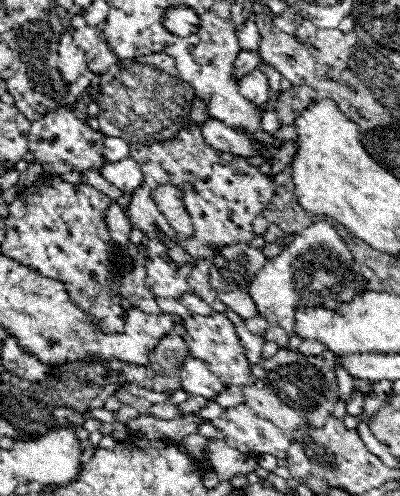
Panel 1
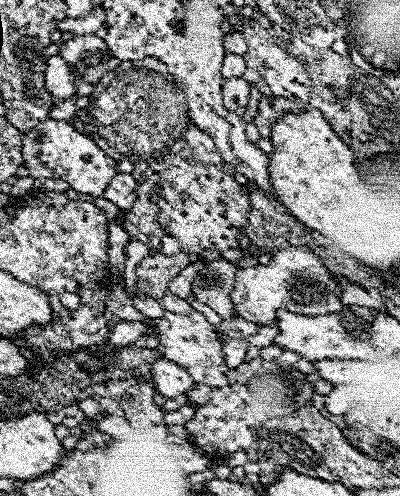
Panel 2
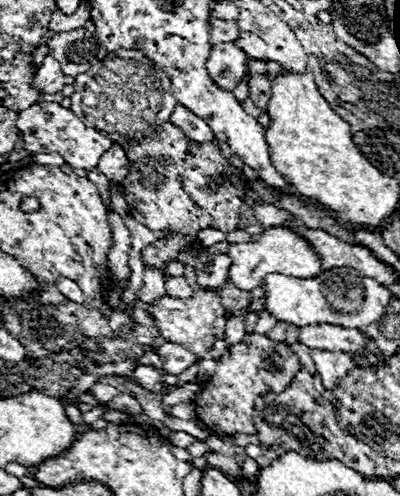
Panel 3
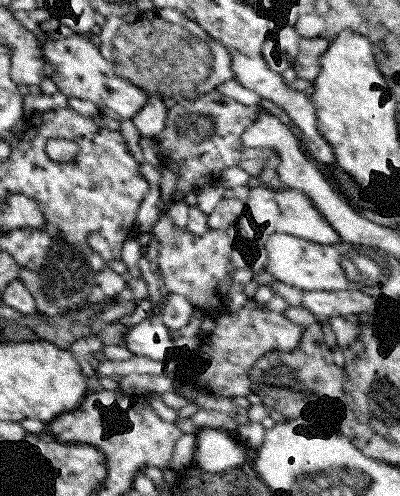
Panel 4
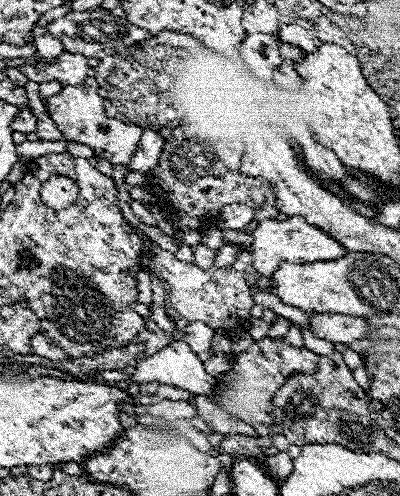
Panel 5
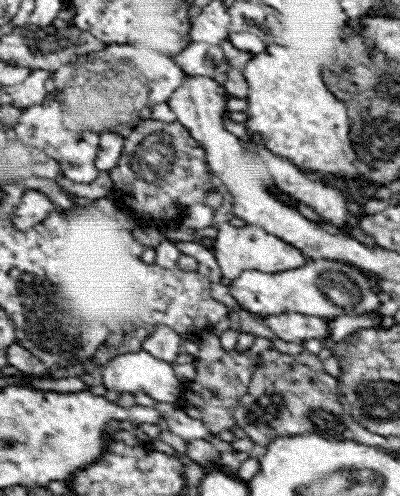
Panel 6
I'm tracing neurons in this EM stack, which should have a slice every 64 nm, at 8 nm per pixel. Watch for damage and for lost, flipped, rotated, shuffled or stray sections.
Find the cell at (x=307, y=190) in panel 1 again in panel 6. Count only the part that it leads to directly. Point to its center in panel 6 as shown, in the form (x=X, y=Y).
(x=288, y=107)

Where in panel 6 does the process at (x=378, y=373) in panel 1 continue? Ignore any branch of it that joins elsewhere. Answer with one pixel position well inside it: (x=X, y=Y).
(x=294, y=329)

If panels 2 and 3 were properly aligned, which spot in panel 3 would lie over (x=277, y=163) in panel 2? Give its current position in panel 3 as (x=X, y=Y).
(x=276, y=144)

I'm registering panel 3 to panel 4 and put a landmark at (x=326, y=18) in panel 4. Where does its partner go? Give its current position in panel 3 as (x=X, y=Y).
(x=270, y=38)

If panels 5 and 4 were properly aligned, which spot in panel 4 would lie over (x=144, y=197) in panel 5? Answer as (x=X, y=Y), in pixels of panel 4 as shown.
(x=150, y=154)

